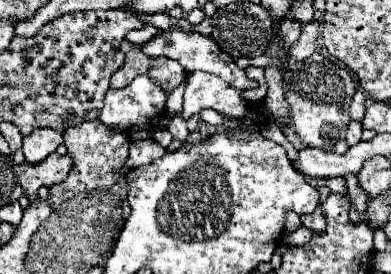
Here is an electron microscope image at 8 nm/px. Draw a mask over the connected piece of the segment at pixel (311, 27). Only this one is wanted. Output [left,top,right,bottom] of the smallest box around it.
[289,22,319,60]

